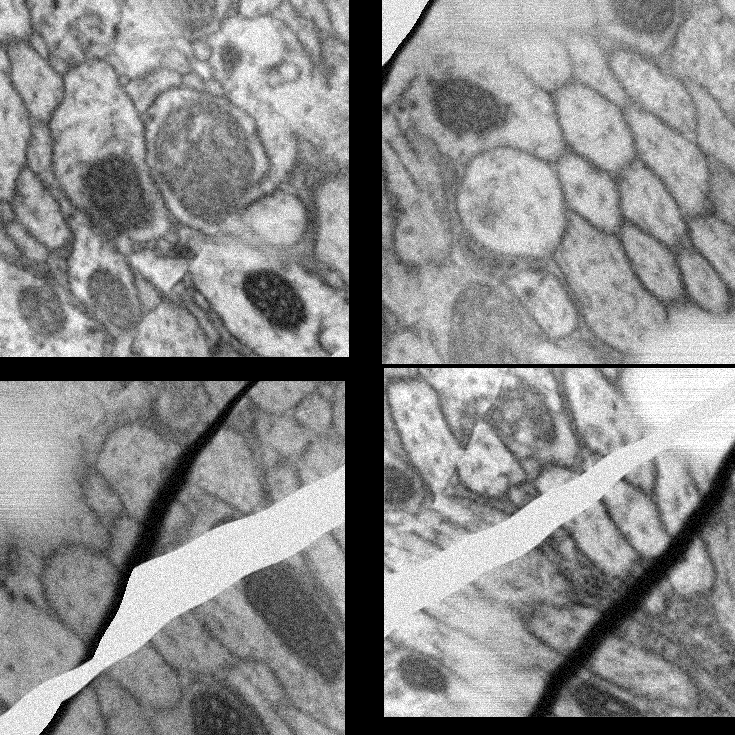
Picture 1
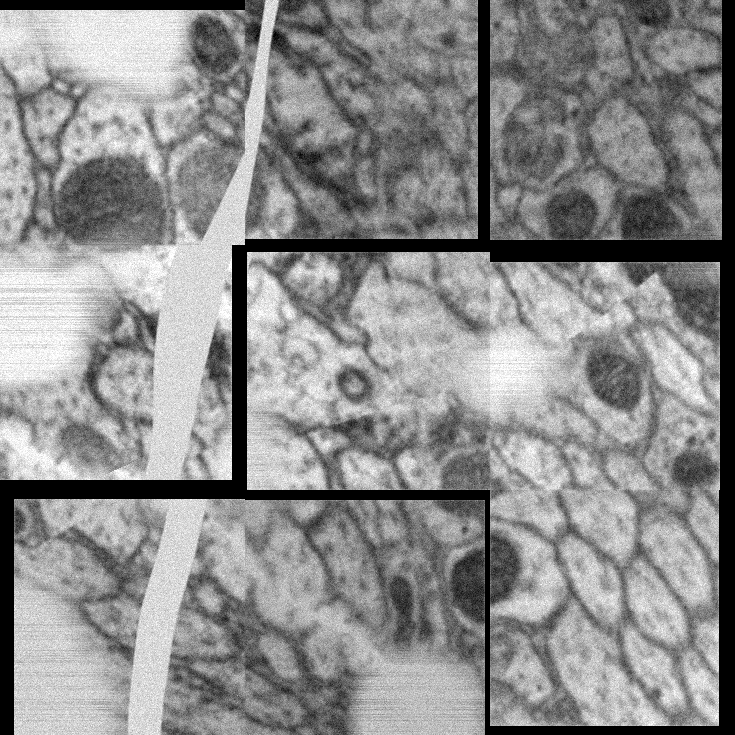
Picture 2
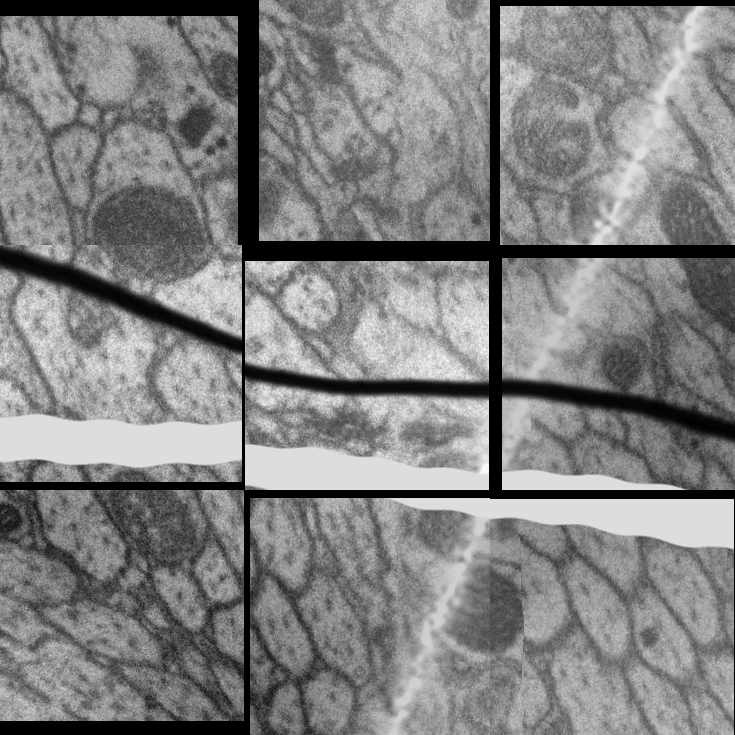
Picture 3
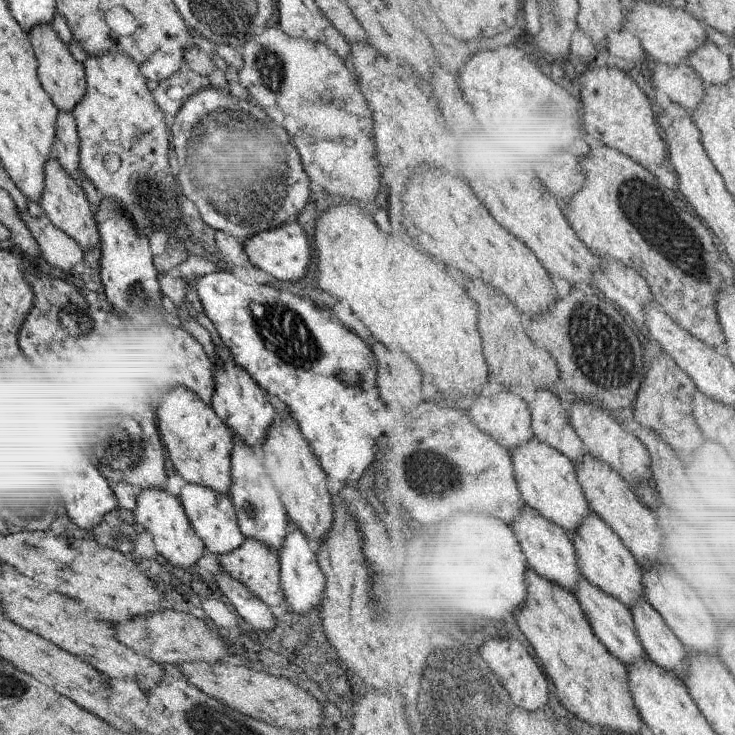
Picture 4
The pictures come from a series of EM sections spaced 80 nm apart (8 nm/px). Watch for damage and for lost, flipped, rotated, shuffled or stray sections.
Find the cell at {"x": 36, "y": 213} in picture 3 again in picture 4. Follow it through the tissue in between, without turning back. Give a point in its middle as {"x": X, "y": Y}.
{"x": 0, "y": 70}

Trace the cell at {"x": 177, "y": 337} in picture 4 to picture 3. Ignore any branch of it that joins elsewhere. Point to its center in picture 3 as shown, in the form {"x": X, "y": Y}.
{"x": 193, "y": 380}

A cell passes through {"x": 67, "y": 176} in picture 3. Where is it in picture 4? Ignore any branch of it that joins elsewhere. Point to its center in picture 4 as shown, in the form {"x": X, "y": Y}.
{"x": 65, "y": 81}

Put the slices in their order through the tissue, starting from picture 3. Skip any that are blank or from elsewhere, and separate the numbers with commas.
3, 2, 1, 4

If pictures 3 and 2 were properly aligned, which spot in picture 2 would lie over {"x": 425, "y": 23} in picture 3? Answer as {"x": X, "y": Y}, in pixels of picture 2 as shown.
{"x": 407, "y": 25}

